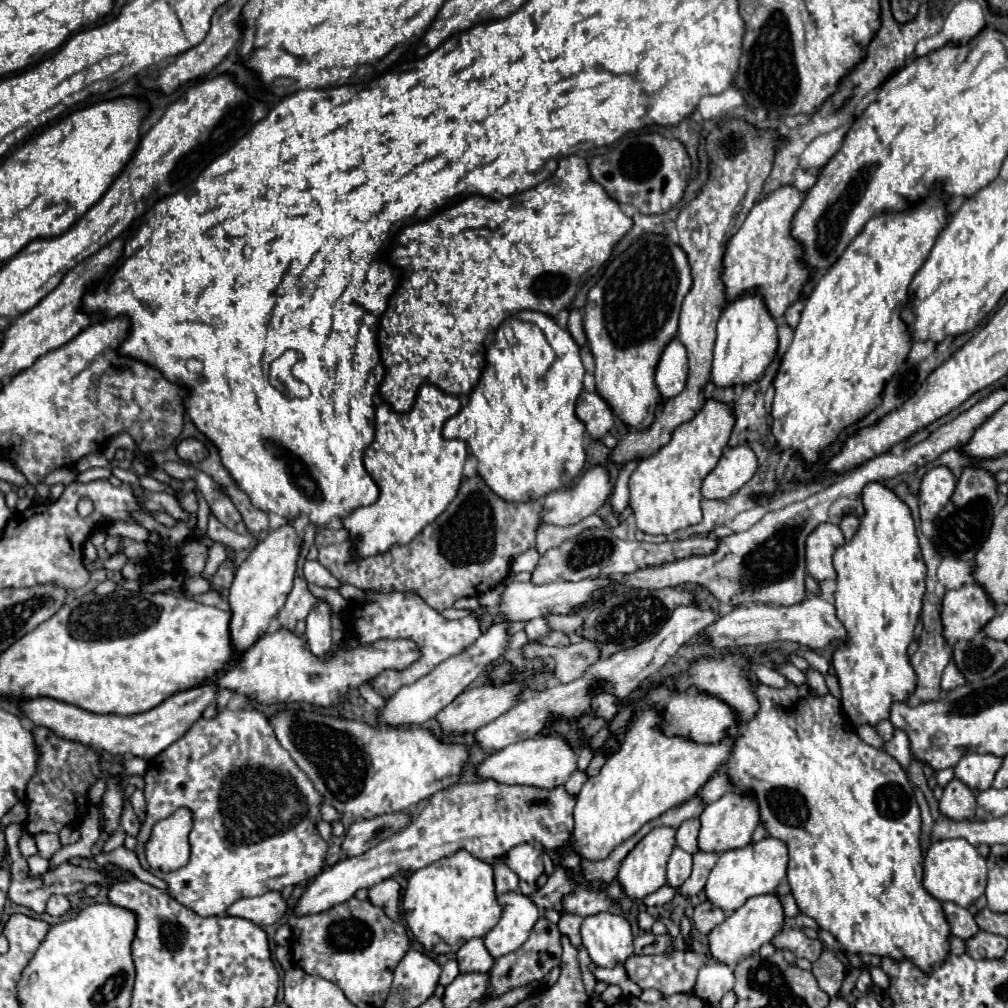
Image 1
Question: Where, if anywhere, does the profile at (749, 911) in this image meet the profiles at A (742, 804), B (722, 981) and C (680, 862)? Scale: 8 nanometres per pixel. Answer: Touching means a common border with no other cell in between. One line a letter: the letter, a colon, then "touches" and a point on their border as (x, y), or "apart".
A: apart
B: touches (716, 959)
C: apart

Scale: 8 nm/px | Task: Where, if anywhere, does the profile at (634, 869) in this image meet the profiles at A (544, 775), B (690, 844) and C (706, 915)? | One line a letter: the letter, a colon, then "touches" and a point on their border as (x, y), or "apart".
A: apart
B: touches (675, 837)
C: apart

